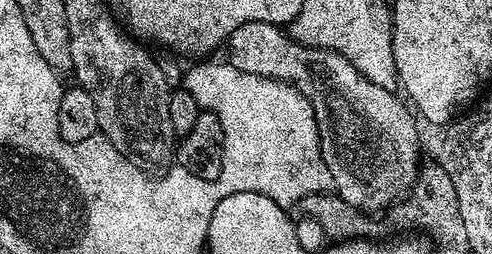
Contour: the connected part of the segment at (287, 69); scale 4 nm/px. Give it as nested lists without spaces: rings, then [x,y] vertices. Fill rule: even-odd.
[[[252,21],[248,25],[240,25],[240,29],[230,35],[229,47],[228,62],[236,69],[259,75],[262,79],[279,79],[282,83],[289,83],[310,102],[316,117],[320,153],[332,173],[333,190],[341,199],[348,201],[348,205],[367,213],[378,213],[374,211],[384,210],[397,195],[415,186],[420,170],[418,127],[414,124],[416,115],[401,98],[398,100],[390,92],[389,86],[368,81],[368,77],[364,77],[364,73],[360,73],[356,65],[340,53],[298,43],[276,23]]]

